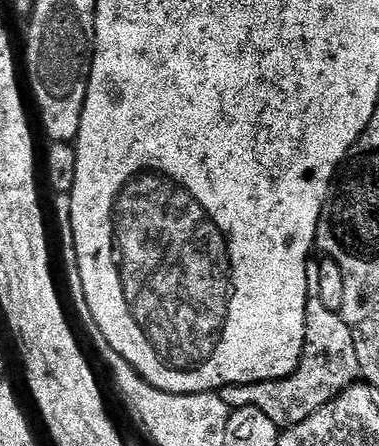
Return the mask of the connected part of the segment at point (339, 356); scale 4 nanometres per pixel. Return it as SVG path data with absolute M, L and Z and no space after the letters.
M312 295L307 302L307 321L303 353L292 376L280 380L266 380L256 384L230 384L219 389L217 395L225 406L232 410L237 408L256 408L261 410L281 430L292 428L295 424L305 422L321 406L333 402L346 388L360 379L357 352L353 346L353 336L349 326L343 321L336 309L325 306L321 298Z

